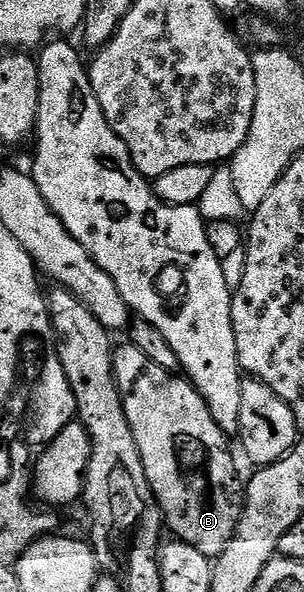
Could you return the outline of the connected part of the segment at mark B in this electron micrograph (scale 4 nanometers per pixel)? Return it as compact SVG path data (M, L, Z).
M129 341L123 343L123 347L118 345L114 348L114 380L120 393L120 401L124 405L124 417L128 417L132 437L136 437L136 449L140 449L140 457L144 461L144 473L148 477L148 485L162 510L165 526L168 528L169 534L170 531L174 534L171 536L175 540L192 545L192 549L200 549L200 553L204 553L206 559L216 561L228 549L228 543L232 541L232 537L236 533L236 525L242 516L244 502L244 483L243 480L238 480L238 467L234 464L234 455L230 452L229 445L226 444L229 443L228 437L220 429L220 425L216 425L216 421L212 421L212 413L208 409L204 397L200 397L200 393L191 385L189 379L181 374L160 369L160 365L155 365L150 358L144 357L144 353L140 353L140 349L136 349L133 343Z

